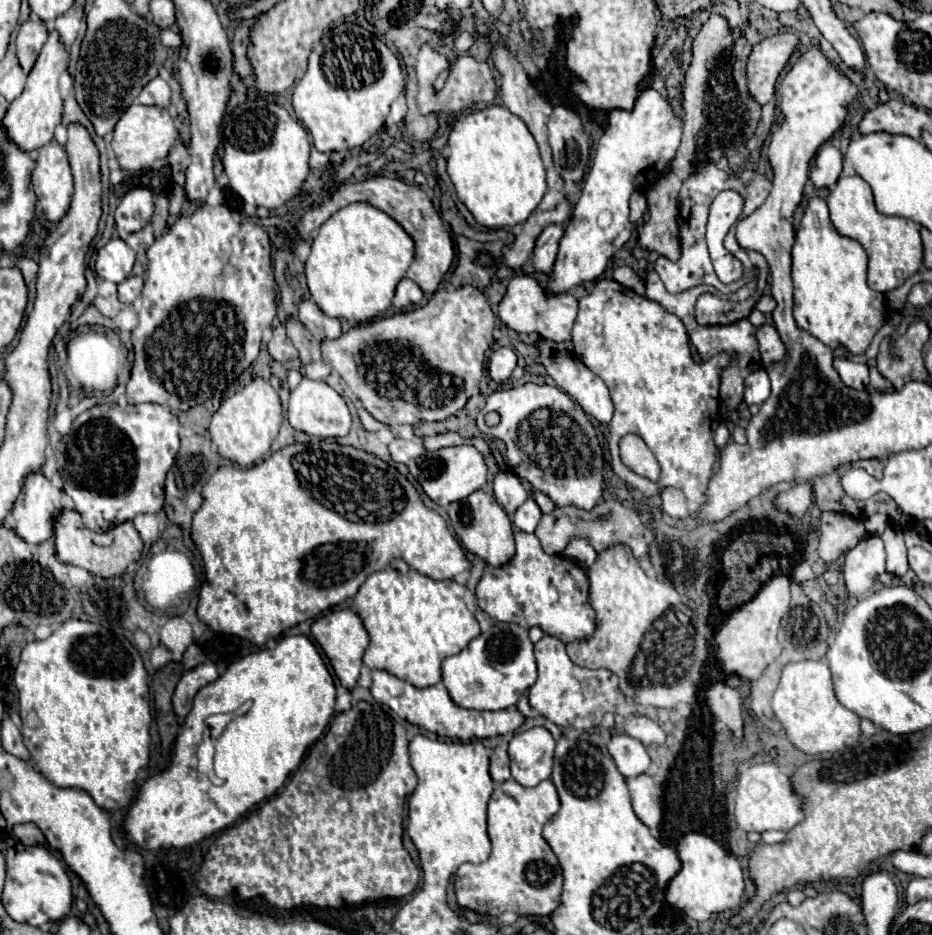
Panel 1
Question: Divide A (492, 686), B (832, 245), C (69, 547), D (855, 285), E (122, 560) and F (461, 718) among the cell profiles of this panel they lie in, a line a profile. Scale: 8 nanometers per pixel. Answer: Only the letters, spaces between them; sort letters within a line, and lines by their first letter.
A
B D
C E
F

